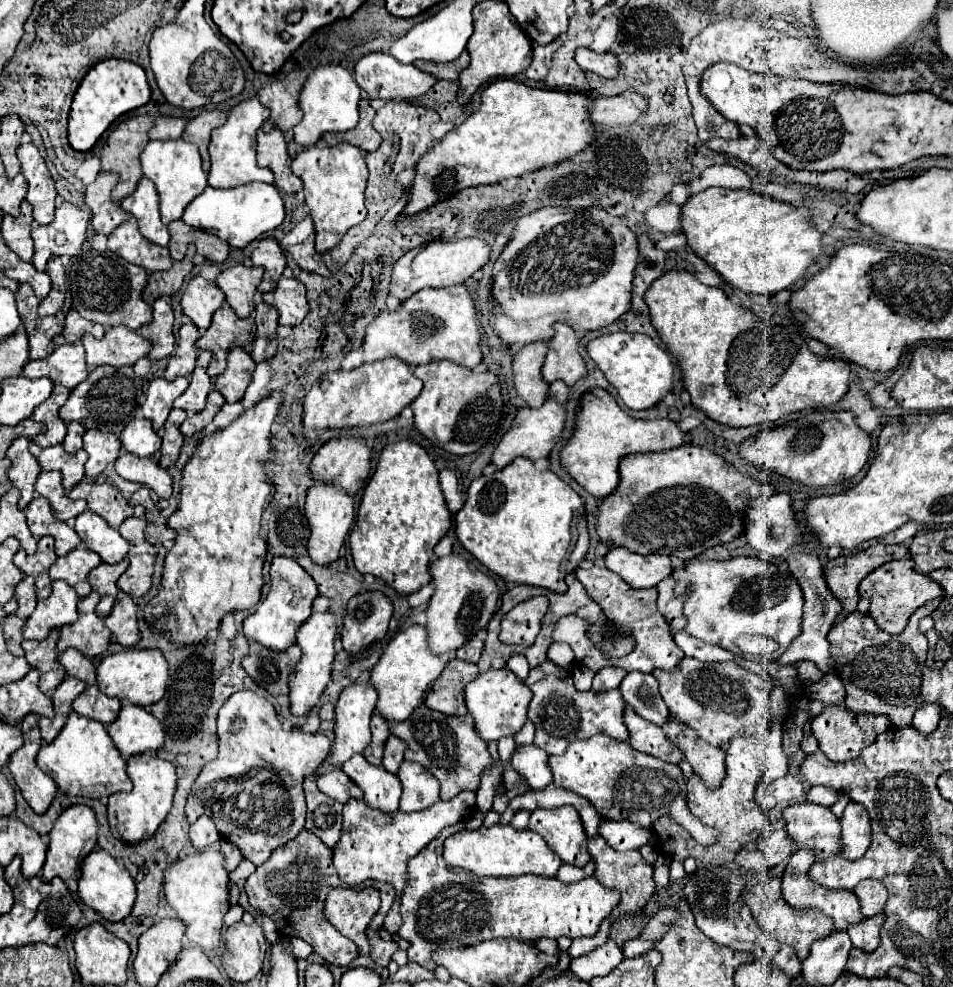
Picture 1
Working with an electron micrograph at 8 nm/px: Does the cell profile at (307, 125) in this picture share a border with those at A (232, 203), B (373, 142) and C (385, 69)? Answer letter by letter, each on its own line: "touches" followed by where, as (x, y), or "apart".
A: apart
B: touches (349, 128)
C: touches (356, 81)

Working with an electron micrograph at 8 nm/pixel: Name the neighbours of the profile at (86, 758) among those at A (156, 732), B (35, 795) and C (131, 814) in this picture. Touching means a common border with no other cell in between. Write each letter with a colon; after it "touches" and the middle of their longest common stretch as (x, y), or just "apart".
A: touches (114, 743)
B: touches (43, 770)
C: touches (130, 780)

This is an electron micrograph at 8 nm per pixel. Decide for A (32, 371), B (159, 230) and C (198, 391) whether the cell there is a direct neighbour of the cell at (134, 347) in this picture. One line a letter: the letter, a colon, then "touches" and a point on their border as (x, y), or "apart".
A: touches (85, 356)
B: apart
C: apart

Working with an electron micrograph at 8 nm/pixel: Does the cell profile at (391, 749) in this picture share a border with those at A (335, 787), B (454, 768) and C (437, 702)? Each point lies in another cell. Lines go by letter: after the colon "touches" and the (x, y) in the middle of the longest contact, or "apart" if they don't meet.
A: apart
B: touches (400, 740)
C: apart

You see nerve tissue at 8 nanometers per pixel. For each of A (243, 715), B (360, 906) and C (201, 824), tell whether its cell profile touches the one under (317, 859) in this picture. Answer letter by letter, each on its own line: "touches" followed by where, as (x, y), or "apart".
A: touches (280, 846)
B: touches (323, 906)
C: apart

